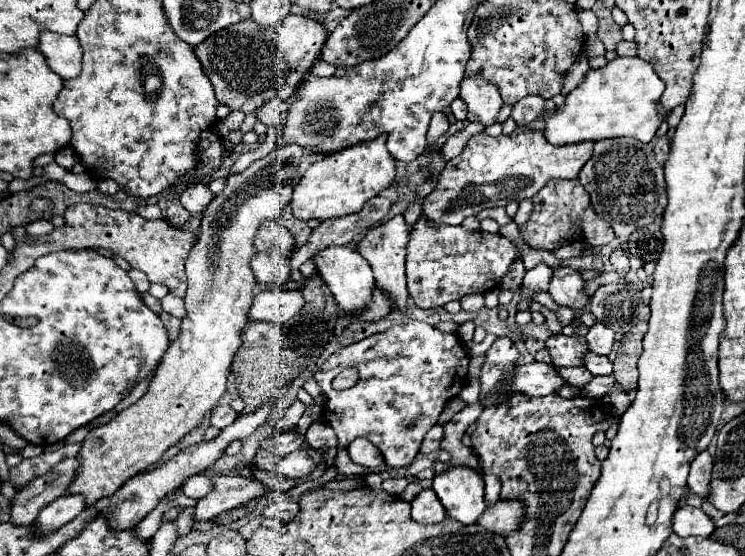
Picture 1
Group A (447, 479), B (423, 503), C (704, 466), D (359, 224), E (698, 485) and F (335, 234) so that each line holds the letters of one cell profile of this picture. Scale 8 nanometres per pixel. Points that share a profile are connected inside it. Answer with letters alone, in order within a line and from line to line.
A
B
C E
D F

